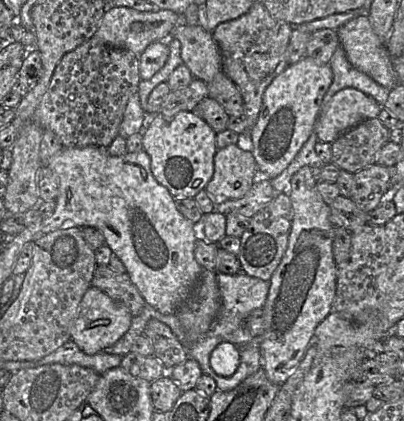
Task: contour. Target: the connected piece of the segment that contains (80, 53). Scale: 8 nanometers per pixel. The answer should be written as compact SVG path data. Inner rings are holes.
M93 36L61 58L31 121L40 125L43 130L53 131L65 148L87 146L107 148L118 136L126 105L130 97L138 92L140 80L139 58L135 54L108 46Z

